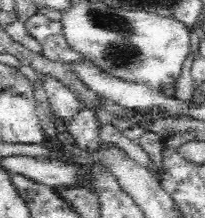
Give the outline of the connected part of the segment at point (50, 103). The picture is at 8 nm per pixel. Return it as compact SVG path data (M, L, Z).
M40 75L41 85L43 85L43 95L47 97L45 101L47 109L51 110L52 117L57 117L60 121L69 123L69 119L76 115L81 109L79 101L75 95L55 77Z

